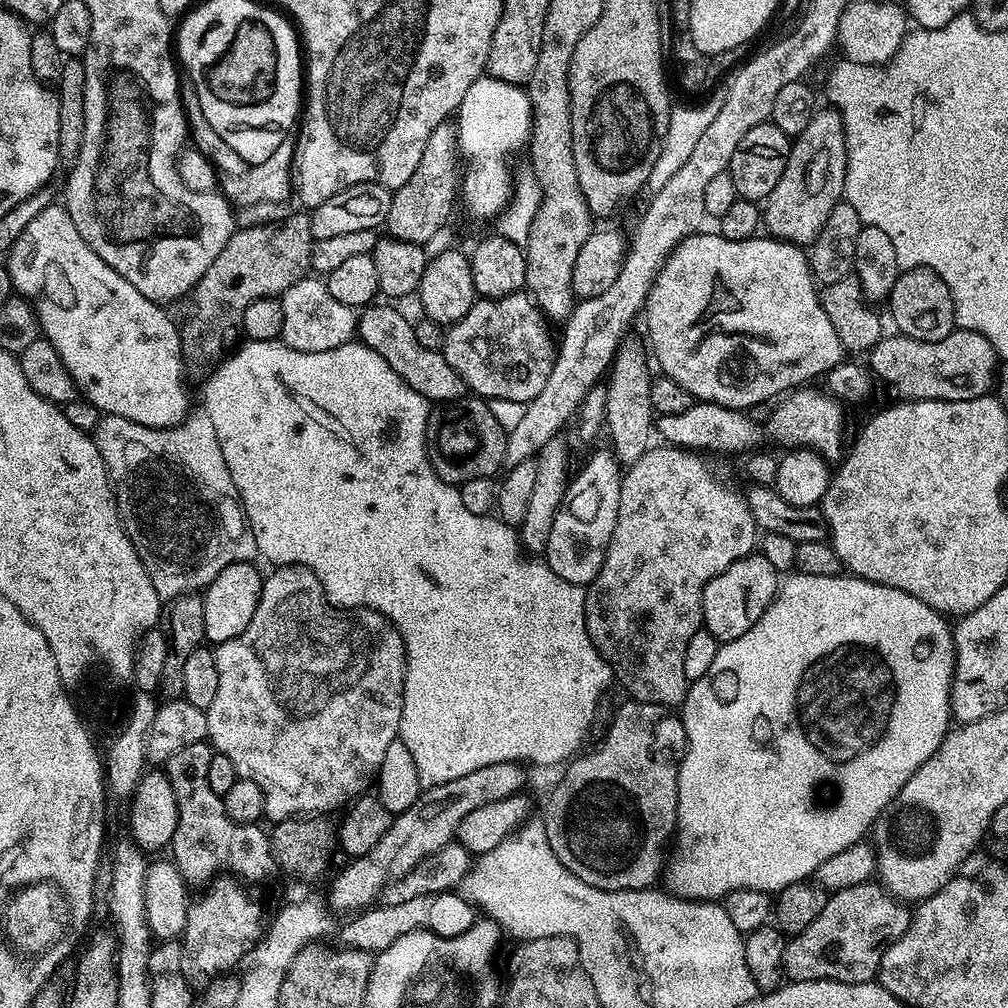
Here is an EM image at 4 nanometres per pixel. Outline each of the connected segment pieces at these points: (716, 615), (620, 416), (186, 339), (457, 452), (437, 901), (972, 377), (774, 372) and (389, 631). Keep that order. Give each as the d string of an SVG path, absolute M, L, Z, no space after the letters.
M759 554L744 556L738 562L726 566L718 578L710 578L706 582L706 590L702 594L702 610L704 611L703 627L708 629L721 644L728 644L734 638L742 638L762 614L766 614L766 606L776 596L776 590L782 583L781 577Z
M631 342L621 344L606 376L606 436L608 432L609 438L612 439L612 455L624 466L638 462L638 458L642 458L642 454L650 447L648 439L654 436L654 413L650 402L652 376L650 371L648 372L649 357L646 352L645 356L643 350Z
M293 214L285 220L256 225L253 228L237 227L230 242L226 242L226 246L222 246L222 254L218 254L218 258L214 258L214 262L210 262L210 270L206 270L206 274L202 274L202 278L190 293L192 313L189 314L188 321L180 328L180 350L185 361L189 365L208 363L211 365L213 362L219 361L237 343L236 335L239 337L242 332L240 326L242 314L246 310L246 306L250 306L250 302L267 296L279 298L284 295L287 288L294 286L294 282L303 280L309 275L312 267L313 243L310 215L308 214L302 214L302 216Z
M465 394L458 400L448 400L445 404L436 404L428 413L424 445L433 470L446 484L459 486L470 482L470 478L492 478L495 477L496 471L504 468L506 433L494 418L494 414L490 412L488 400L475 394Z
M459 891L439 892L438 894L422 894L422 898L413 898L406 902L398 902L398 906L390 906L381 903L379 906L369 906L359 914L353 915L348 925L341 927L338 937L345 949L356 949L362 952L370 952L379 954L384 952L390 946L394 946L394 942L398 942L400 938L411 932L433 932L435 936L461 936L466 930L470 930L472 924L477 923L478 912L472 907L470 902L466 902L460 897Z
M957 327L946 338L926 342L899 334L881 335L880 341L867 353L867 367L871 375L876 376L893 392L897 401L905 400L969 400L989 395L998 384L998 357L996 348L982 334L974 330Z
M719 234L704 235L688 236L683 243L676 247L662 266L662 270L650 290L648 300L644 303L642 321L644 320L645 326L648 327L648 340L652 343L653 352L651 355L654 360L654 355L656 355L656 360L660 363L659 371L663 375L674 378L674 382L678 382L678 386L690 390L690 394L697 401L720 404L724 408L749 410L748 408L754 407L755 404L764 404L767 400L772 399L775 401L781 394L807 385L815 376L823 377L833 366L841 363L842 349L838 342L838 334L834 334L834 326L830 326L830 318L826 318L826 310L820 304L818 285L812 278L812 268L808 265L807 251L801 245L789 244L786 240L775 238L728 240Z
M280 566L272 573L264 576L264 585L260 591L258 598L258 610L254 610L254 618L250 618L250 626L246 626L246 630L242 630L242 634L238 634L238 638L230 638L230 642L222 642L215 645L216 665L218 666L218 691L214 693L214 702L210 702L210 706L206 709L208 713L208 740L215 751L226 754L226 758L230 758L230 762L234 762L234 770L237 777L250 782L258 782L258 786L264 795L264 816L269 821L290 820L293 818L303 817L305 814L324 814L327 808L332 808L339 802L343 796L347 798L355 798L365 791L364 788L369 787L370 781L375 777L382 758L386 755L386 746L390 746L390 742L394 742L400 735L400 719L402 718L402 702L404 701L404 640L400 636L400 631L395 628L391 620L387 620L380 612L376 612L372 608L336 608L326 598L326 594L322 590L322 586L318 582L318 578L311 572L309 568L301 568L299 566Z

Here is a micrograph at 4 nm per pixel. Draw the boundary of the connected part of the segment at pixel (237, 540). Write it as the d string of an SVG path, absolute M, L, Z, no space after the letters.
M207 414L189 415L183 423L175 428L147 428L138 422L130 422L126 418L117 416L101 415L100 425L96 427L94 439L98 450L102 454L102 462L108 471L108 478L112 481L112 487L116 494L116 508L120 511L120 521L138 554L142 558L142 566L146 566L146 574L150 574L150 582L154 590L160 595L161 601L171 602L180 596L199 593L207 588L208 583L226 566L238 562L252 562L257 559L256 543L254 534L248 528L248 521L244 518L244 508L240 505L240 495L234 486L234 478L230 478L230 470L226 466L226 458L222 458L222 446L218 446L218 434L214 430L214 422L210 422Z

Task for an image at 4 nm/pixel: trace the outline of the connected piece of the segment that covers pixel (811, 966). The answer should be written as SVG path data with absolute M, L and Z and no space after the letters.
M876 882L850 886L846 890L831 893L822 906L822 914L806 926L784 946L783 975L794 980L837 980L847 984L866 984L877 979L880 963L891 944L910 926L913 913L905 901L897 899L887 888Z

